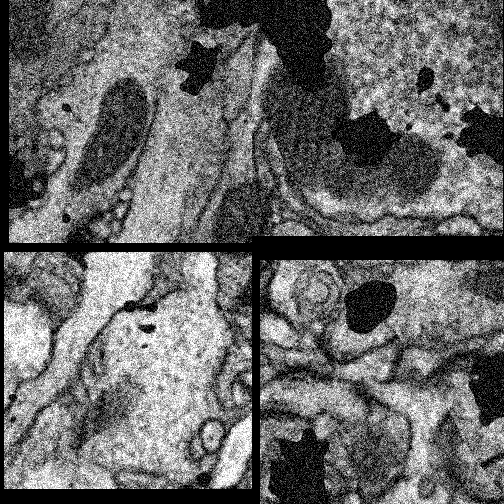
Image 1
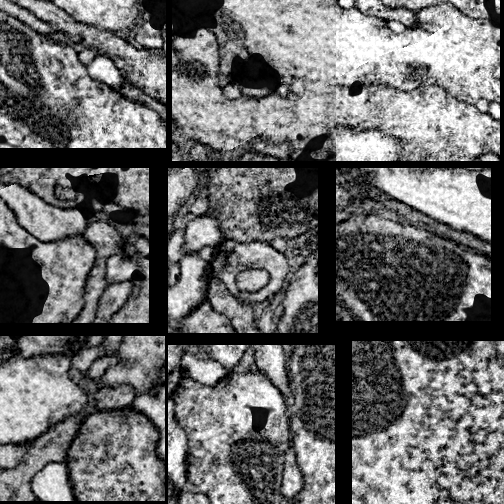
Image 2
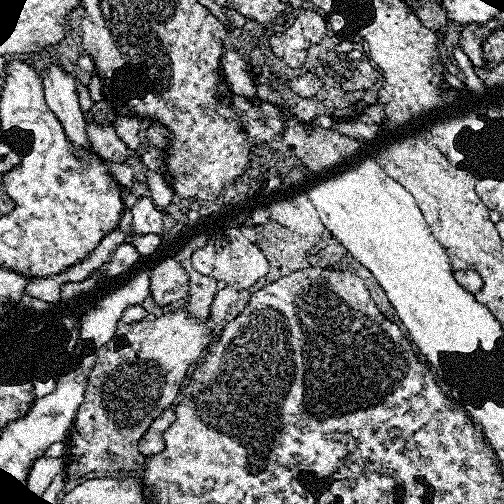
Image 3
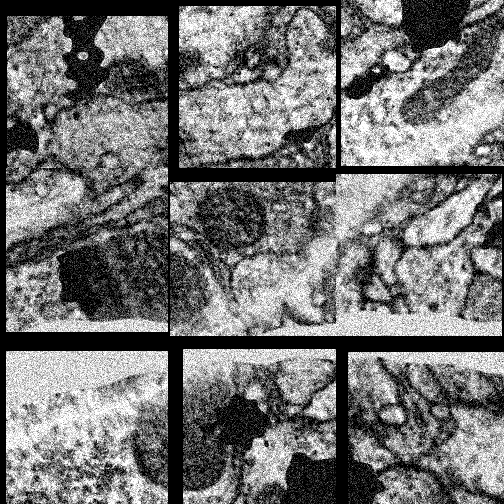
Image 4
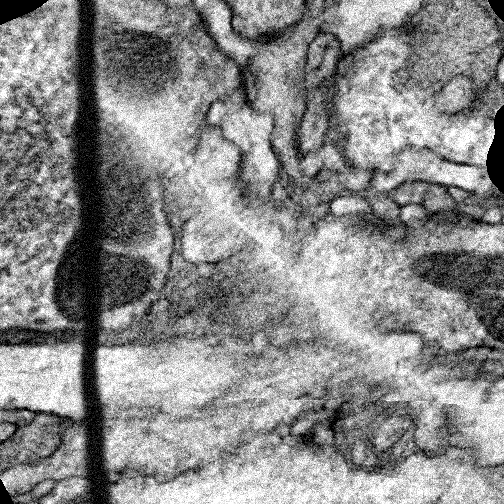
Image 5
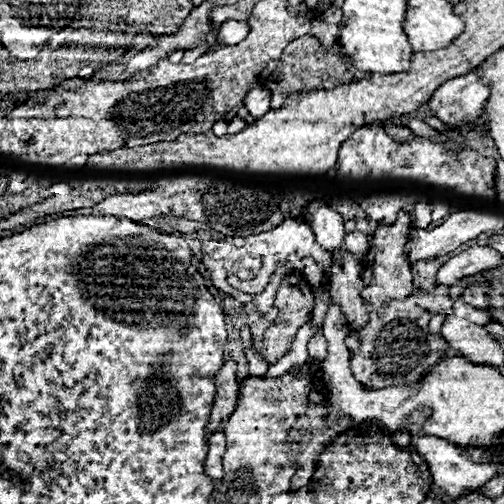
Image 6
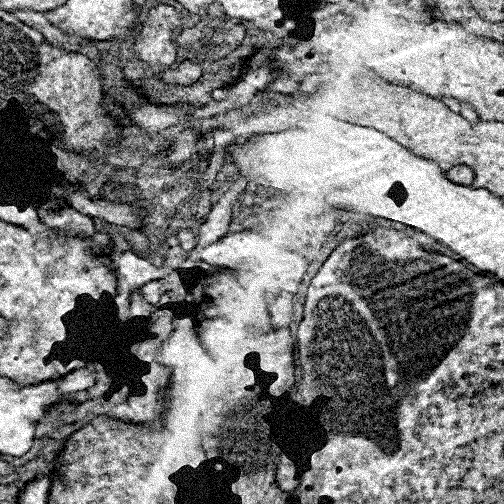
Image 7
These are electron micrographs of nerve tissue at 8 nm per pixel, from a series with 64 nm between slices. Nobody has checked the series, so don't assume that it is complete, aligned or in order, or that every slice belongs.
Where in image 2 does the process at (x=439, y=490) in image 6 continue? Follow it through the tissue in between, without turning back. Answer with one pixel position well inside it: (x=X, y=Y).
(x=53, y=487)

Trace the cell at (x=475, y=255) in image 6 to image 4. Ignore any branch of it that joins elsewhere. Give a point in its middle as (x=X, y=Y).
(x=373, y=290)

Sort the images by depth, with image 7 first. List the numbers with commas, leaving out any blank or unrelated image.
7, 3, 5, 2, 4, 1, 6

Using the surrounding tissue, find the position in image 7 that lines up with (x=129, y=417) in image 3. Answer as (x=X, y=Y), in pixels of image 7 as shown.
(x=257, y=465)

